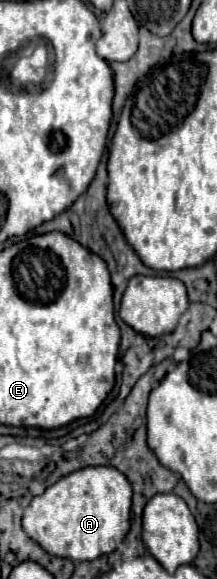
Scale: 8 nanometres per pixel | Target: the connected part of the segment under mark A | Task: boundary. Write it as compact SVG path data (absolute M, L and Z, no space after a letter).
M87 466L63 476L33 498L23 514L23 530L49 554L73 562L109 554L129 532L133 490L123 472L113 466Z

